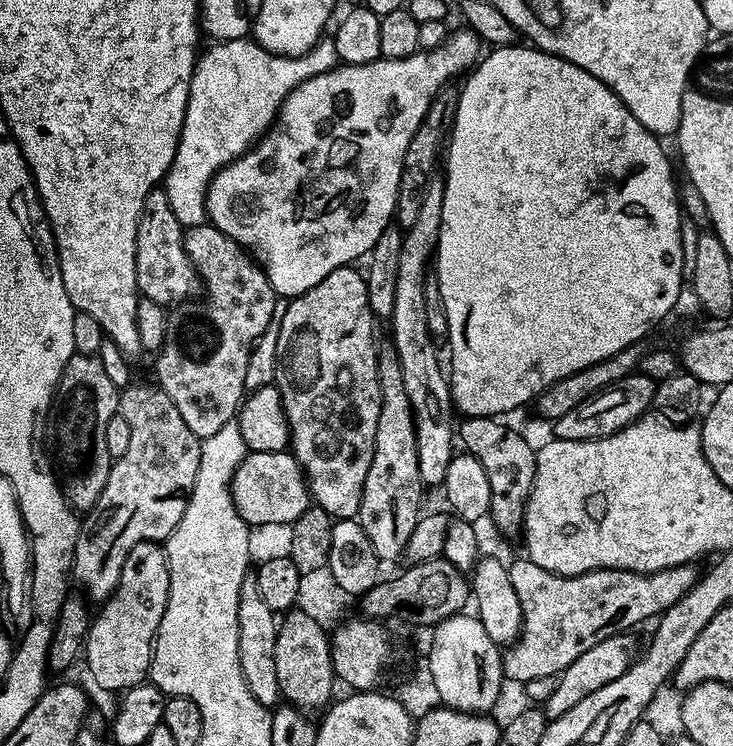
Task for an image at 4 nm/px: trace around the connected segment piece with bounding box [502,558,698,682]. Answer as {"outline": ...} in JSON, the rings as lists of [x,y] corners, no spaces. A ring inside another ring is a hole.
{"outline":[[[513,559],[508,565],[508,573],[510,582],[514,582],[514,590],[518,590],[518,602],[522,606],[524,623],[520,626],[518,639],[503,653],[505,677],[509,681],[521,682],[547,676],[559,677],[560,673],[566,670],[566,666],[570,666],[574,658],[586,654],[590,646],[617,633],[627,633],[635,624],[648,619],[651,621],[657,614],[674,606],[674,602],[678,602],[695,586],[698,579],[696,567],[695,563],[679,564],[673,568],[649,573],[627,572],[621,568],[599,568],[581,576],[560,576],[556,572],[542,570],[542,566],[538,566],[533,560]]]}

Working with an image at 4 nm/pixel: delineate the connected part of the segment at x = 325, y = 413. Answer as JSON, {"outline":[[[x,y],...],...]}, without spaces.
{"outline":[[[355,267],[339,268],[318,286],[306,290],[301,296],[291,297],[286,316],[282,318],[282,326],[278,335],[275,385],[280,389],[282,406],[288,419],[288,435],[290,437],[290,451],[300,463],[304,472],[304,479],[308,482],[308,491],[314,504],[336,520],[350,520],[359,517],[362,490],[366,482],[366,474],[370,474],[370,462],[374,458],[374,434],[378,434],[378,414],[380,413],[380,375],[378,374],[378,347],[372,337],[372,314],[370,302],[367,298],[367,282],[363,275],[356,273]]]}

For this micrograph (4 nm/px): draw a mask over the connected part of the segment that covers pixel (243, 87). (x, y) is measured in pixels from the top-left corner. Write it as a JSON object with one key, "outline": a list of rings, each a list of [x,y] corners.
{"outline":[[[252,38],[221,40],[209,45],[199,53],[194,66],[178,150],[162,181],[170,210],[174,210],[174,218],[185,230],[208,220],[206,194],[218,170],[256,147],[276,123],[282,102],[296,87],[338,64],[331,38],[322,38],[301,56],[279,56]]]}

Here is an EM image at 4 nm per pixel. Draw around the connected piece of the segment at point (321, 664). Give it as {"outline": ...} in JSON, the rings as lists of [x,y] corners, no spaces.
{"outline":[[[299,610],[283,613],[279,621],[278,646],[274,646],[274,666],[278,669],[281,697],[291,707],[309,714],[319,713],[333,703],[332,687],[337,687],[332,665],[332,645],[326,628]]]}

